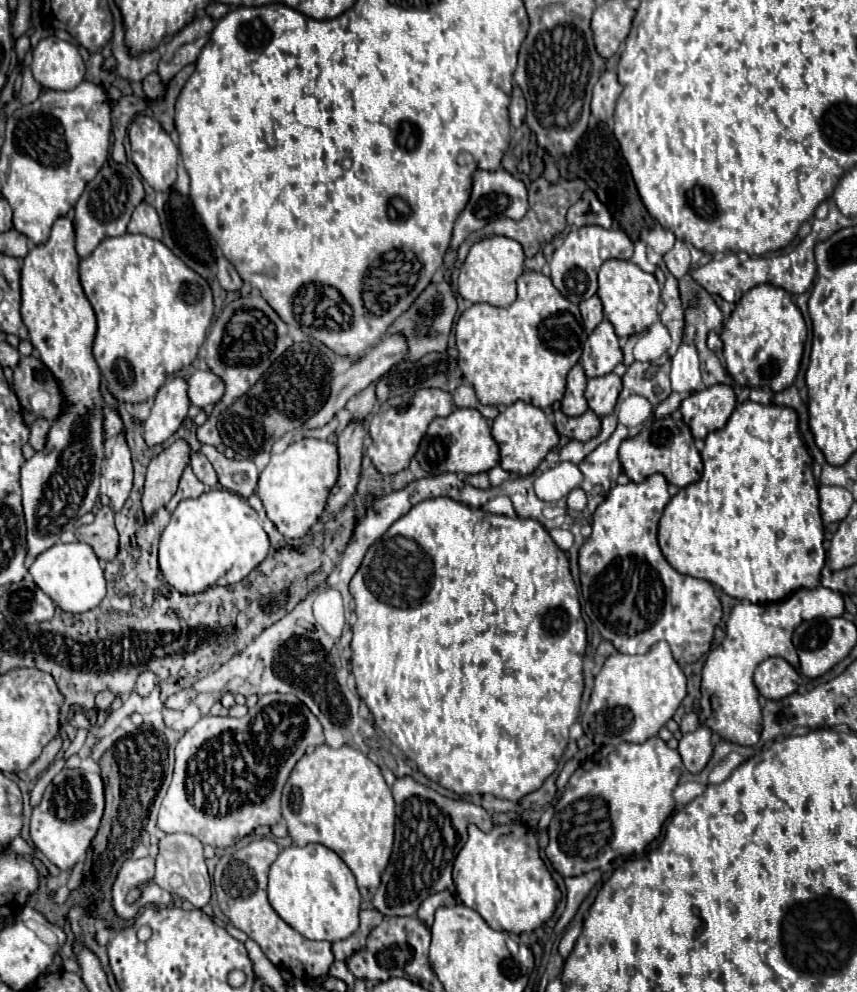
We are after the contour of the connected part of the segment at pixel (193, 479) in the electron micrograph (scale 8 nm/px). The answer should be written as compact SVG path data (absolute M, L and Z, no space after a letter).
M185 468L183 476L181 476L181 480L179 480L179 490L177 490L175 496L165 504L165 508L167 508L167 512L173 512L175 506L177 506L181 500L185 500L185 498L197 498L197 496L201 496L203 492L205 492L203 482L197 480L197 476L193 474L191 468Z

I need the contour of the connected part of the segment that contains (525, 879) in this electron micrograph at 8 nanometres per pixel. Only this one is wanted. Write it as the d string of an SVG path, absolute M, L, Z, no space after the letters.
M511 822L511 824L497 824L489 832L483 832L477 826L469 824L467 834L469 838L453 864L453 882L457 888L459 900L467 908L479 912L483 920L493 930L499 930L499 932L523 934L543 926L553 916L557 904L561 902L561 890L539 856L539 844L537 844L535 832L523 822Z

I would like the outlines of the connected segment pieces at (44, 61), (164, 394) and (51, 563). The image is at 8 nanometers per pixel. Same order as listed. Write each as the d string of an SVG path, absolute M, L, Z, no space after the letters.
M49 36L33 50L33 78L49 90L73 90L85 76L79 50L57 36Z
M169 378L155 394L149 418L143 422L143 438L147 446L163 444L187 418L189 398L185 378Z
M57 542L43 554L39 554L31 566L29 574L33 576L35 584L63 610L63 612L87 612L95 608L105 598L105 576L103 568L99 564L99 558L95 556L93 548L83 542L71 542L63 544Z

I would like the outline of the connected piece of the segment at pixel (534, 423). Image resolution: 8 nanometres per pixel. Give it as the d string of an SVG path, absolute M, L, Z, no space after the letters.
M515 402L495 418L493 438L499 442L501 448L501 468L521 476L529 476L545 458L545 454L559 444L555 424L545 416L541 408L535 408L533 404L527 402Z

